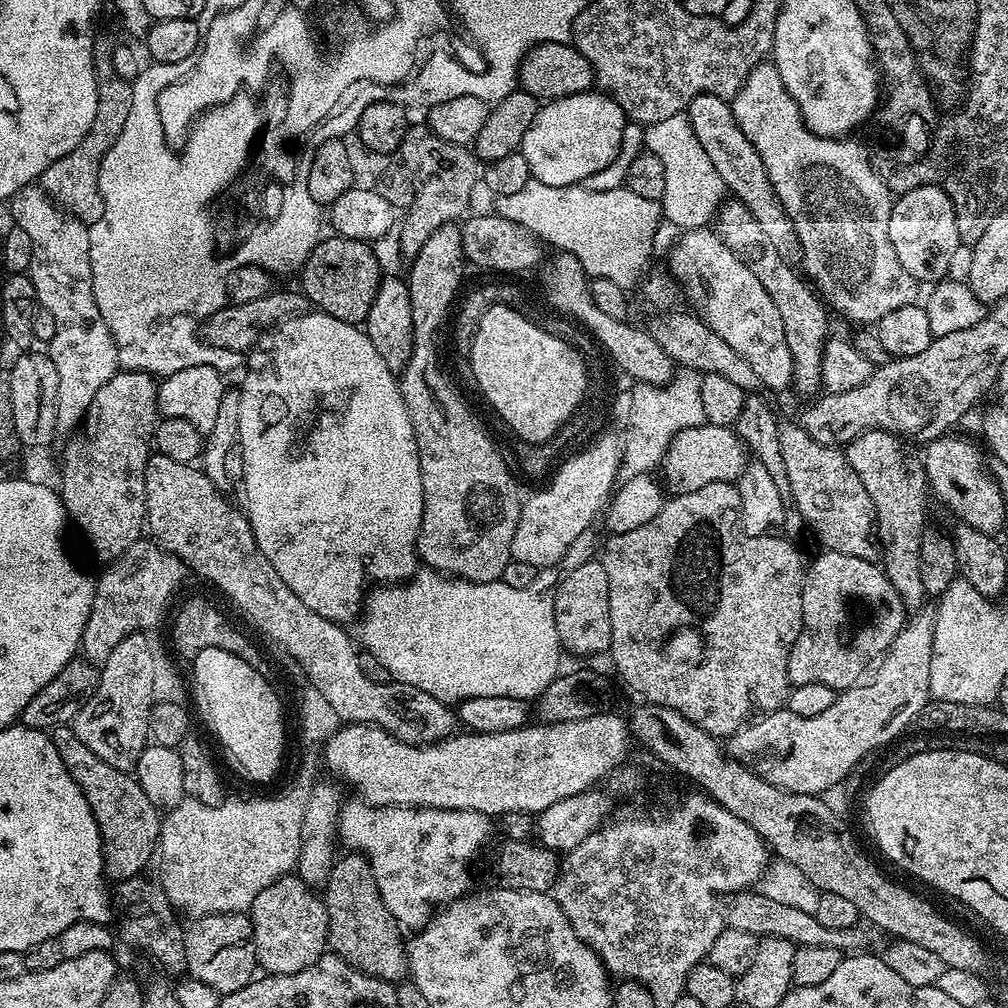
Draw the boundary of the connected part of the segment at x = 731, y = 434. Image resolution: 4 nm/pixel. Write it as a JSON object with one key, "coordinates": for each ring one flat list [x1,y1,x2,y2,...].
{"coordinates":[[705,422,696,428,684,429,677,433,664,450,664,457,658,464,658,472,662,477,663,487,672,496,681,496,690,494,690,490,700,490,702,486,715,480,739,481,740,473,744,471,744,466,749,460,749,453,732,428,723,428]]}

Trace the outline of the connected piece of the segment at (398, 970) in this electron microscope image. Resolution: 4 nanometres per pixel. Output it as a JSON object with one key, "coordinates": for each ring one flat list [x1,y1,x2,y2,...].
{"coordinates":[[341,855,333,863,322,896,328,908,328,948,342,957,350,967,368,976,389,982,403,981,410,972,410,952,406,940,404,944,405,933,390,914,386,902,382,902,367,856,348,855,352,856]]}

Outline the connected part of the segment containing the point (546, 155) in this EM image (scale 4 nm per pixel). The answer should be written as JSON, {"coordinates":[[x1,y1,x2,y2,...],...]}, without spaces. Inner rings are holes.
{"coordinates":[[600,90,550,100,526,130,519,151,524,153,533,180,556,187,583,185,616,160,626,138,624,124,626,117,618,102]]}

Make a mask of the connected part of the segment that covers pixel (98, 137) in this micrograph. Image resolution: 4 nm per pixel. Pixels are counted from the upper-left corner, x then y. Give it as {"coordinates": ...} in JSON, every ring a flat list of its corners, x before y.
{"coordinates":[[97,43,93,47,92,65,96,71,98,86,98,110,94,114,92,130,68,154,62,154,62,158,52,160,38,181,39,187,44,189,44,193,52,201,83,222,96,220,102,214,99,199,100,167,110,146,114,146,118,134,122,134,122,126,126,126,126,117,130,114,132,101,132,84,122,79,114,70,109,45]]}

